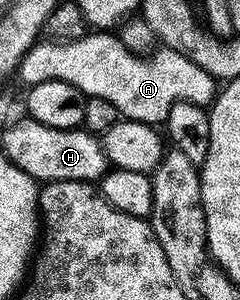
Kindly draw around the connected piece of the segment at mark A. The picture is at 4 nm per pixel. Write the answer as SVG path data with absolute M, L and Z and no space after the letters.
M89 32L79 40L69 42L39 40L26 52L17 76L27 86L46 80L63 80L79 88L86 97L110 101L126 121L152 126L164 125L174 102L189 102L207 108L219 92L215 78L175 49L160 45L144 60L131 53L120 37L111 32Z

